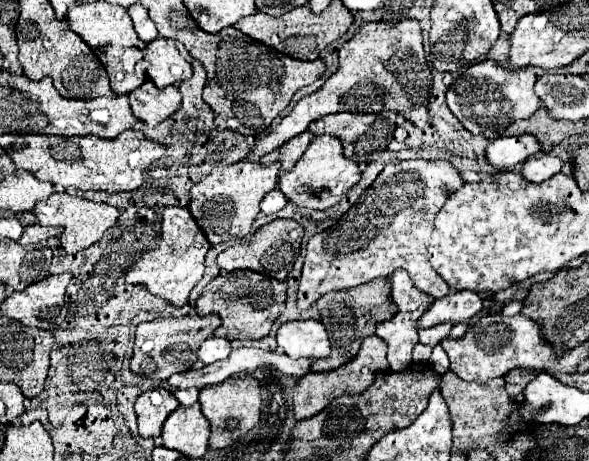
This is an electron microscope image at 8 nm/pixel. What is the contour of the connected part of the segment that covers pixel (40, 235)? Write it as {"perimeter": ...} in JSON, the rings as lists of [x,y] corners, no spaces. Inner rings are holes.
{"perimeter":[[[33,224],[33,226],[27,226],[21,234],[21,238],[17,240],[19,244],[39,244],[39,242],[45,242],[49,238],[59,238],[61,236],[61,228],[59,226],[51,226],[51,228],[45,228],[45,226],[39,226],[39,224]]]}

